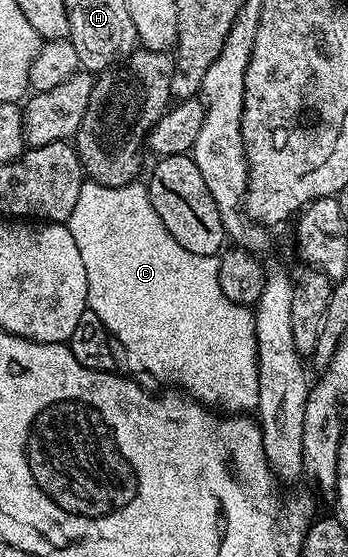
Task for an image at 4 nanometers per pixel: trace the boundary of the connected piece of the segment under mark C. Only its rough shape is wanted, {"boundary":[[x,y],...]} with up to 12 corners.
{"boundary":[[83,182],[87,306],[159,379],[258,408],[252,308],[142,182]]}

